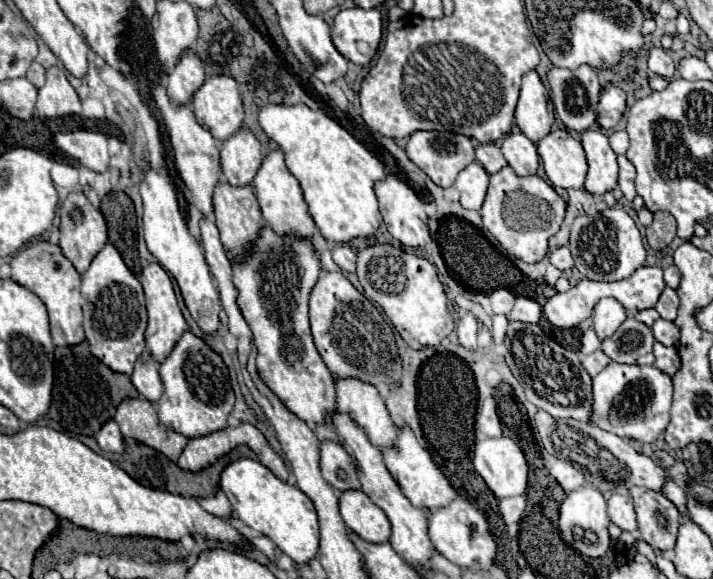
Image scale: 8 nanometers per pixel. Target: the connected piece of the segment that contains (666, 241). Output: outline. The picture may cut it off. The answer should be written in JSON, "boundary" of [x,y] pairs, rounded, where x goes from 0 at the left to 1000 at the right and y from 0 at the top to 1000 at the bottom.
{"boundary":[[[919,366],[916,387],[907,394],[905,411],[916,432],[930,432],[941,421],[950,401],[950,383],[938,366]]]}

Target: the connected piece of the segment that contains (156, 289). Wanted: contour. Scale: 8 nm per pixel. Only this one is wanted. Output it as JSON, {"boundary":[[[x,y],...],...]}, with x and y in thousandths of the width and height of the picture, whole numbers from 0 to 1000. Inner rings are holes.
{"boundary":[[[212,453],[201,463],[198,491],[203,501],[203,525],[206,525],[206,546],[209,546],[206,570],[203,570],[203,594],[206,594],[206,604],[212,608],[212,615],[220,625],[229,625],[240,611],[240,604],[245,601],[245,594],[251,591],[257,573],[262,570],[262,560],[259,560],[259,549],[251,535],[240,480],[234,477],[234,470],[220,453]]]}

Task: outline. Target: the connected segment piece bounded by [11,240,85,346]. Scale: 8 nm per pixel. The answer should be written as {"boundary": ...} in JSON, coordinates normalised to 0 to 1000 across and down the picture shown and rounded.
{"boundary":[[[58,415],[38,421],[15,446],[15,480],[29,491],[32,497],[43,501],[58,515],[58,522],[69,535],[69,556],[72,556],[72,580],[77,598],[105,598],[119,587],[116,573],[116,539],[114,539],[114,480],[105,466],[105,459],[88,442],[86,428]]]}

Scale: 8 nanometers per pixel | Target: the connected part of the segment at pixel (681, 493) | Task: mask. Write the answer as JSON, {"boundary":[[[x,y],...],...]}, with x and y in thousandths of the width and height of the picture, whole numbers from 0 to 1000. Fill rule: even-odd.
{"boundary":[[[937,829],[930,841],[933,857],[947,870],[954,888],[968,896],[968,891],[962,879],[962,851],[957,839],[951,839],[944,831]]]}

